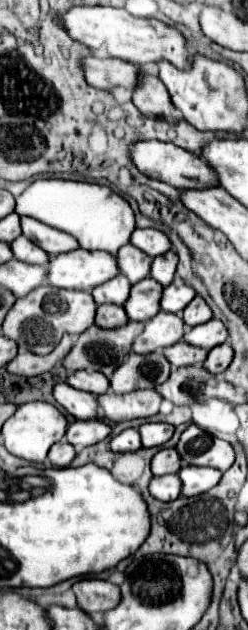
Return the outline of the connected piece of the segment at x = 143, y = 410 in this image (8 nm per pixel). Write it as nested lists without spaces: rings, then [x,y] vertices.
[[[151,388],[127,392],[127,394],[107,392],[99,396],[99,408],[107,420],[123,422],[123,420],[133,420],[133,418],[155,416],[159,412],[161,400],[163,400],[161,394]]]

